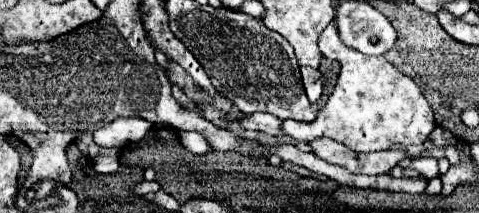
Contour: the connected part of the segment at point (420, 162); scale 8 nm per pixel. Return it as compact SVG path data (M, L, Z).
M431 157L415 158L410 160L410 158L401 161L399 166L402 168L413 168L426 177L428 180L438 177L440 175L438 171L437 160Z

